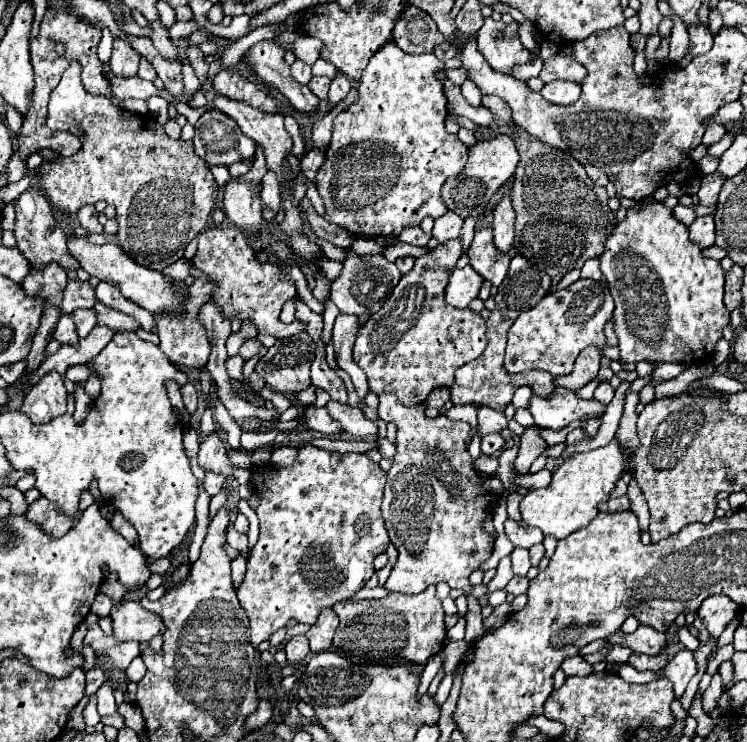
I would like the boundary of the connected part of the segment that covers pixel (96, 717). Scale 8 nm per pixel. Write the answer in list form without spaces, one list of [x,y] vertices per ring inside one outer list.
[[[92,695],[89,702],[83,710],[83,717],[86,726],[96,726],[101,721],[101,716],[97,711],[97,699]]]

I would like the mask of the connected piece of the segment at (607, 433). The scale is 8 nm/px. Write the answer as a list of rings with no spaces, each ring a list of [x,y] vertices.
[[[622,381],[620,386],[615,391],[615,396],[610,404],[606,407],[604,415],[601,417],[602,423],[600,431],[592,440],[577,441],[567,445],[559,461],[569,458],[571,455],[581,452],[587,452],[597,449],[608,444],[618,429],[618,425],[623,414],[624,400],[629,391],[631,382]]]

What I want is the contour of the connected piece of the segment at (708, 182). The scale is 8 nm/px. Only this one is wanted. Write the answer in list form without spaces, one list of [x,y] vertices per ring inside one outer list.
[[[713,172],[709,176],[703,176],[701,178],[701,188],[699,188],[699,204],[715,206],[723,182],[725,182],[725,176],[721,176],[717,172]]]

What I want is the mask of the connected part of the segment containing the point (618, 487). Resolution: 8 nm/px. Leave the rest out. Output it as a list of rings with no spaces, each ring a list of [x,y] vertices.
[[[627,472],[627,474],[623,474],[623,476],[617,480],[617,484],[615,484],[613,492],[611,492],[611,498],[627,496],[627,484],[629,484],[629,480],[631,480],[631,474],[629,474],[629,472]]]

